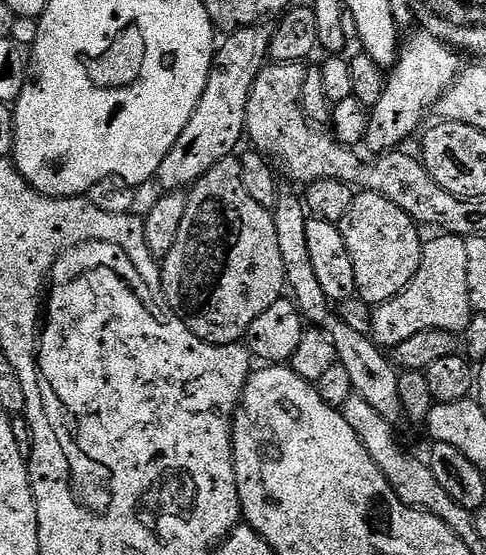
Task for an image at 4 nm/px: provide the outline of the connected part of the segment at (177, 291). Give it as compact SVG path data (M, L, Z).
M230 156L215 164L215 168L196 183L196 190L205 203L198 208L194 218L192 215L180 251L181 263L178 266L173 260L164 263L165 301L177 311L191 333L199 336L199 340L212 346L236 346L248 335L251 324L255 324L255 320L259 320L259 316L263 316L263 312L267 312L267 308L280 300L287 290L275 220L271 211L263 208L263 204L247 192L240 157Z

